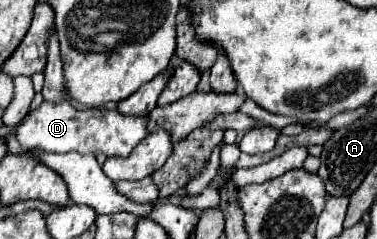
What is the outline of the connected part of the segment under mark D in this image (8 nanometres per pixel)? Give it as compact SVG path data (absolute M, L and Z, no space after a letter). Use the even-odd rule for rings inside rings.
M43 101L41 107L33 109L17 127L17 139L21 145L37 145L51 153L97 153L103 151L107 157L127 157L135 145L147 137L147 117L127 117L117 111L99 109L75 109L69 101L51 103Z

